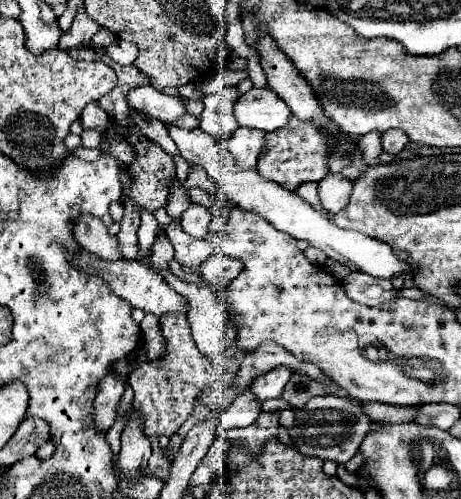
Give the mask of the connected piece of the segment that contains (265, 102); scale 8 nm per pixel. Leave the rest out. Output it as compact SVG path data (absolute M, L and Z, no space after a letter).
M269 87L251 89L235 103L235 119L239 125L261 129L261 131L277 131L285 127L291 111L283 99L279 99Z

